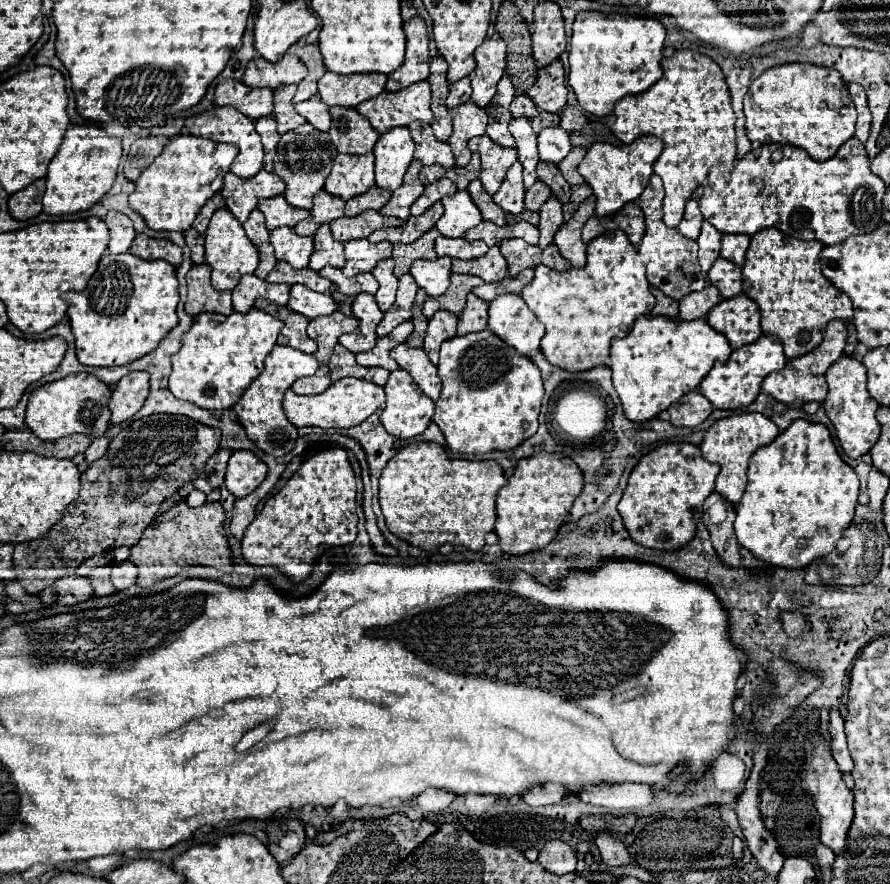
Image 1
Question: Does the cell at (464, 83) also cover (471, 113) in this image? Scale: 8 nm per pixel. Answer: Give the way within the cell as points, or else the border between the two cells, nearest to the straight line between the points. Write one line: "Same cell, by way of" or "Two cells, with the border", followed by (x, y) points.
Two cells, with the border (449, 109), (456, 108), (459, 104), (462, 104), (463, 102), (466, 102), (467, 100), (471, 99)

